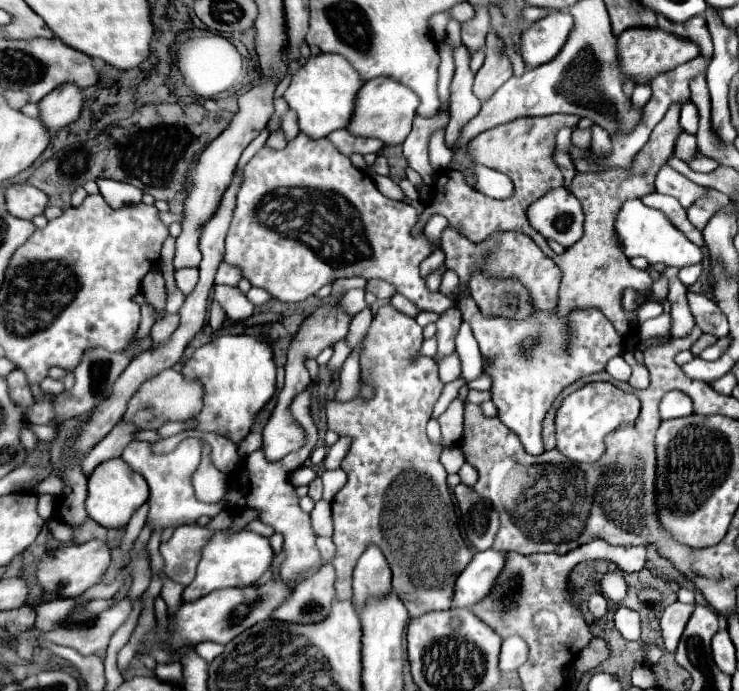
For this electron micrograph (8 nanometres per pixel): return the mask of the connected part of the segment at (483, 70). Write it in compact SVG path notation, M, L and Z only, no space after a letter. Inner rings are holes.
M488 33L486 37L486 61L474 77L472 93L480 101L488 101L494 91L512 75L512 65L504 55L504 43L496 33Z

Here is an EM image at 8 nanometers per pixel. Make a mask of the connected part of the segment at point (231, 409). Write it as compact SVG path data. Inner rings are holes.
M244 333L244 335L234 335L230 339L226 339L226 335L218 335L208 345L194 351L192 359L186 361L186 365L182 367L182 373L184 373L184 377L198 379L204 385L204 407L198 413L198 417L194 417L194 419L198 419L198 429L214 431L218 435L232 439L234 443L238 443L242 437L246 437L250 433L250 427L254 423L256 413L266 405L266 401L276 391L274 353L272 353L270 341L264 335Z

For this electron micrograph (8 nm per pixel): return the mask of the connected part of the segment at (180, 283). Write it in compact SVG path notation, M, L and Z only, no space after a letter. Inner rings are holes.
M182 268L175 270L174 279L176 287L178 287L182 293L190 293L199 279L198 268Z

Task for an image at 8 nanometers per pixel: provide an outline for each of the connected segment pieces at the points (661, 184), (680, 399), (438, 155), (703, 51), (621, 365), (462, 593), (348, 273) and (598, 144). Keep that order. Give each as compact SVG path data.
M664 165L656 175L656 191L662 195L676 197L684 209L692 207L698 199L706 197L708 189L692 183L688 177L674 171L670 165Z
M670 391L660 401L660 417L662 419L676 419L676 417L688 417L694 413L692 401L682 391Z
M445 129L434 132L430 138L429 160L435 171L448 168L453 153L445 143Z
M702 15L692 17L690 21L678 23L678 25L672 25L672 21L666 21L664 17L660 17L658 27L666 33L680 37L680 39L694 41L700 49L700 57L704 57L704 59L712 57L712 39L710 39L710 33L708 33L708 27L706 27L706 19Z
M614 357L614 359L610 359L608 361L608 365L606 365L606 371L614 377L614 379L618 379L618 381L628 381L630 379L630 367L622 361L622 357Z
M488 549L476 553L454 583L452 607L470 607L478 603L486 595L486 591L490 591L490 585L494 585L494 577L498 577L502 565L502 551Z
M298 133L284 149L270 149L264 145L246 165L234 217L226 235L224 263L238 267L252 287L262 287L284 303L300 303L326 283L358 275L388 281L394 285L396 293L410 299L420 311L442 313L450 303L446 297L432 293L420 275L420 263L434 251L434 243L424 233L412 233L420 219L418 215L416 207L384 197L376 189L372 177L356 169L328 139L310 139Z
M592 125L592 149L594 153L606 153L610 149L610 133L600 125Z

